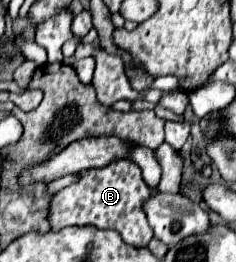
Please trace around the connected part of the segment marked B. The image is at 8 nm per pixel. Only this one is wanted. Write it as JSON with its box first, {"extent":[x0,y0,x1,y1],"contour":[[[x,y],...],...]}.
{"extent":[48,160,154,246],"contour":[[[112,160],[112,164],[106,164],[104,168],[90,168],[88,172],[80,172],[76,182],[52,196],[48,208],[50,230],[58,232],[66,226],[94,224],[98,228],[118,230],[122,240],[130,246],[148,246],[154,232],[146,220],[144,202],[152,194],[152,188],[144,182],[142,170],[134,160]]]}

